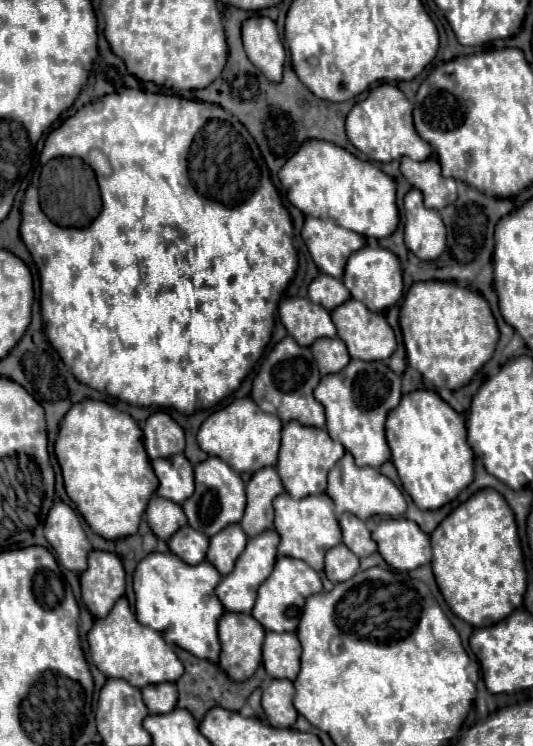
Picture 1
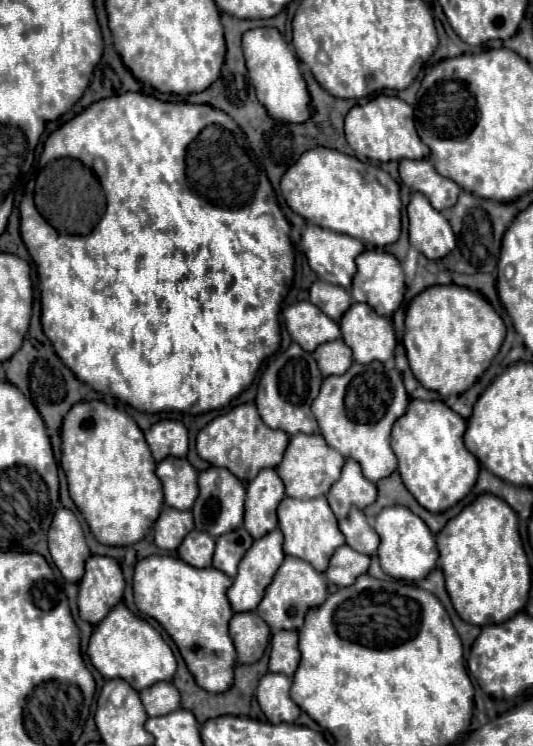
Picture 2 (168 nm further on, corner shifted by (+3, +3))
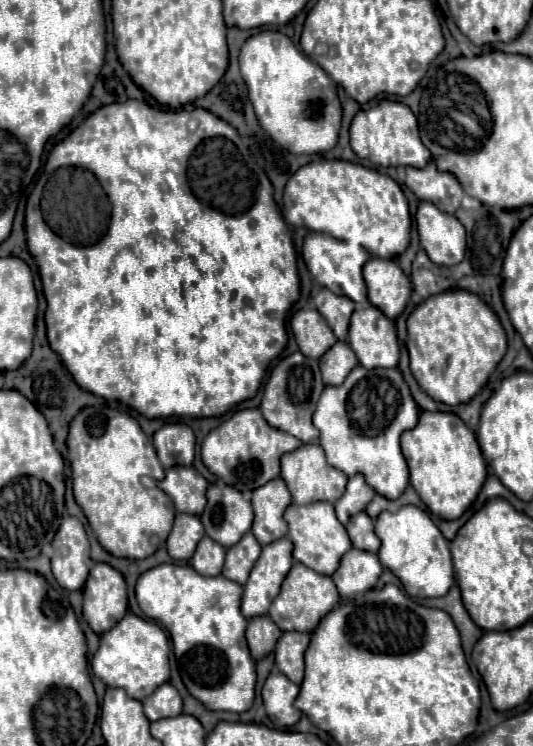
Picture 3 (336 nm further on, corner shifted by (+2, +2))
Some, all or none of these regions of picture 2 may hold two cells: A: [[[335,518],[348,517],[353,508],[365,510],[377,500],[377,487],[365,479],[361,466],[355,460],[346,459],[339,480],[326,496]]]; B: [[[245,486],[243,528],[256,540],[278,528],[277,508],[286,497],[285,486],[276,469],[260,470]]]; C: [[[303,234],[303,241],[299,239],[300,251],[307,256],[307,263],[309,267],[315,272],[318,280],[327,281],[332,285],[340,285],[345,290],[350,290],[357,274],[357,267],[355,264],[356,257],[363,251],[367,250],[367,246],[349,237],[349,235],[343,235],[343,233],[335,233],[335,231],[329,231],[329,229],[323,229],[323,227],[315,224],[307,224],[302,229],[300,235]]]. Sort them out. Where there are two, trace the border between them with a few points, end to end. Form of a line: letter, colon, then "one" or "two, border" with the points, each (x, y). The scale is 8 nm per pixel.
A: one
B: one
C: one

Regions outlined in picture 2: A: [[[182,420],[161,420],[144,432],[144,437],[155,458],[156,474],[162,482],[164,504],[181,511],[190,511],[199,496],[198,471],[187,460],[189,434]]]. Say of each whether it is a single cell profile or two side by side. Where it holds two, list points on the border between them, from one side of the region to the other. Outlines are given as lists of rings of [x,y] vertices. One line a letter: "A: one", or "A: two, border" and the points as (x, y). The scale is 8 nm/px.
A: two, border (185, 458), (167, 456), (157, 464)

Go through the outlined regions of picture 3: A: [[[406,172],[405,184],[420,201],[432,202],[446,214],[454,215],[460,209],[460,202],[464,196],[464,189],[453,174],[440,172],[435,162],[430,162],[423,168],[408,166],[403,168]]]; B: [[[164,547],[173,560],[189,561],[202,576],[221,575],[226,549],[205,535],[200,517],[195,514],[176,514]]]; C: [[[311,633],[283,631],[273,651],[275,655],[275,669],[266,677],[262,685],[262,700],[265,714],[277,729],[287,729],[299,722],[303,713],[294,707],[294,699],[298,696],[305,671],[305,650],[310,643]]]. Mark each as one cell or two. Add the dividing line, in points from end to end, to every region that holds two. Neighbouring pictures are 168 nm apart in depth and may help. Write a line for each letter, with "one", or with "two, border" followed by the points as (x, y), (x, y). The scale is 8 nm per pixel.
A: one
B: two, border (205, 535), (195, 545), (189, 560)
C: two, border (276, 668), (287, 677), (298, 685)

